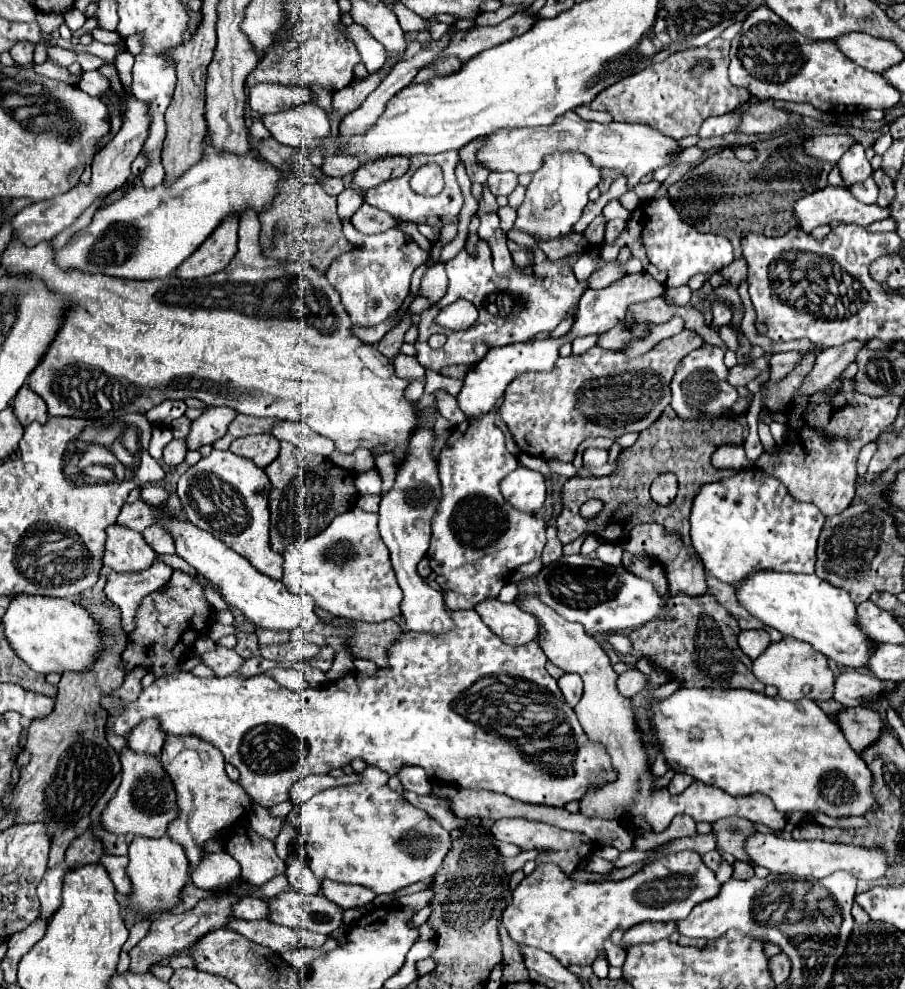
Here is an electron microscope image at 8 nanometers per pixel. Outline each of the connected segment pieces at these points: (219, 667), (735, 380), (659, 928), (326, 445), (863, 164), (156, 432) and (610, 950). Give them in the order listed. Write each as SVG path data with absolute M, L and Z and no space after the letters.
M220 645L216 651L204 653L202 659L204 659L204 665L212 667L218 677L228 677L244 665L244 657L240 657L234 649L226 649Z
M758 357L758 359L750 361L748 365L734 365L730 369L730 385L734 385L734 387L748 385L750 381L754 381L764 371L770 371L768 357Z
M676 921L634 925L634 929L628 929L628 931L624 933L622 945L628 949L628 947L632 947L632 945L654 943L654 941L660 941L660 939L668 939L676 929L678 929L678 927L676 927Z
M282 421L274 427L272 431L274 437L278 437L280 441L290 441L292 445L296 445L302 451L310 451L310 453L318 453L324 457L330 457L330 453L336 449L334 441L310 431L304 423L298 421Z
M854 143L838 161L844 185L852 185L858 181L864 181L866 177L872 175L872 165L864 155L862 143Z
M156 425L154 429L152 429L152 441L150 441L150 455L154 455L156 457L156 461L158 461L158 457L162 457L162 451L164 451L164 447L168 445L172 441L172 431L170 431L170 427L168 425Z
M608 939L608 941L606 941L606 953L608 953L608 963L610 963L610 965L622 967L622 963L624 963L624 959L626 959L624 947L618 947L618 945L614 945L614 943Z

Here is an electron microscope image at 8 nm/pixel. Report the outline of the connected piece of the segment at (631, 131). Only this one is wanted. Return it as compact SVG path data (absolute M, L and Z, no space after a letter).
M574 111L564 113L548 127L522 127L522 129L500 129L488 137L484 149L478 151L478 161L492 171L514 171L514 173L536 173L546 155L560 151L578 151L584 153L592 165L600 169L616 169L622 171L628 183L634 187L640 179L658 167L668 163L668 155L678 151L678 145L672 137L658 133L656 129L648 129L646 125L634 123L588 123L580 119Z

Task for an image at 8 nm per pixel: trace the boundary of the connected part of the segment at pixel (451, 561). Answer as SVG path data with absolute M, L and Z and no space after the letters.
M490 411L480 419L472 419L466 433L454 443L444 445L438 457L438 474L444 497L432 521L432 539L426 553L436 581L442 587L446 606L450 610L472 609L478 601L496 597L508 583L516 567L540 559L546 545L546 521L536 513L518 513L498 493L498 483L518 467L518 459L506 451L504 431L496 425L496 413Z

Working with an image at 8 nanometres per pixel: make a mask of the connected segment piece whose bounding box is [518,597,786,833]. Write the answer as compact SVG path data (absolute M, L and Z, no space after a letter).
M528 597L522 603L518 603L524 611L532 613L534 617L540 619L542 623L542 635L540 647L544 649L546 657L554 661L554 665L562 667L568 673L578 673L584 681L584 695L580 703L574 707L578 721L588 735L590 741L602 743L610 763L612 771L616 773L614 781L608 781L604 785L598 785L598 789L586 791L586 795L578 801L580 803L580 813L586 817L600 817L600 819L632 819L632 817L642 817L652 831L664 831L674 815L684 813L684 811L696 811L696 821L718 821L722 817L738 815L746 817L748 821L758 821L768 825L770 829L784 829L786 827L786 815L778 813L770 801L764 797L730 797L718 787L708 787L700 781L694 781L684 793L680 795L670 795L666 787L656 787L656 775L650 771L648 765L648 755L646 755L646 745L642 743L642 733L636 725L636 713L634 705L628 697L618 693L616 679L618 673L612 669L608 655L602 651L598 641L590 635L586 635L584 627L578 623L570 623L558 613L554 613L548 605L538 601L536 597Z

